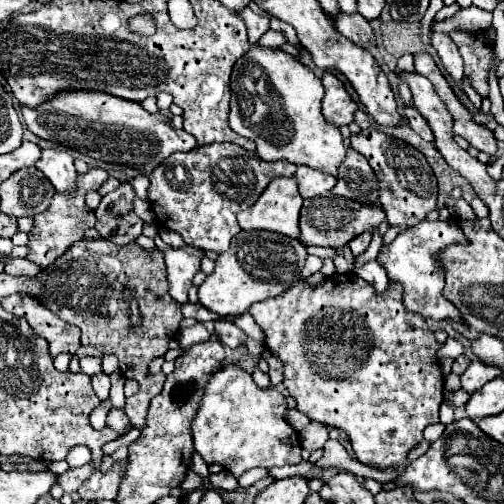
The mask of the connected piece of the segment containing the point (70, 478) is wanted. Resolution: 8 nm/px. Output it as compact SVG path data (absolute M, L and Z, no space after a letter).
M87 463L83 467L75 467L75 469L69 469L67 473L63 473L61 475L61 487L63 487L63 491L69 493L69 495L77 493L77 489L83 485L83 481L87 481L93 475L93 469L95 469L95 465Z

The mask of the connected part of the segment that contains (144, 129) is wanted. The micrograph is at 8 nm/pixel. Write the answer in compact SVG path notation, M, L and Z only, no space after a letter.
M63 93L51 103L39 105L37 109L21 107L21 111L27 127L37 137L51 139L105 163L137 169L145 175L149 175L171 153L191 151L197 147L197 139L185 129L175 129L169 115L151 115L139 103L107 93Z

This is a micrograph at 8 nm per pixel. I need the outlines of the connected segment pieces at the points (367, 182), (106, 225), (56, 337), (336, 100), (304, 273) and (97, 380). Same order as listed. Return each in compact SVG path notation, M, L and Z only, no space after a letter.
M347 147L347 155L339 165L337 185L333 187L333 193L357 199L361 203L375 203L379 197L379 183L373 169L369 167L367 159L353 147Z
M123 181L117 191L107 193L101 199L99 207L95 209L95 229L101 237L117 245L127 245L141 235L143 221L133 213L133 199L135 191L129 181Z
M9 295L1 301L1 305L17 317L25 317L33 331L49 341L51 357L57 357L59 353L75 353L81 347L81 331L51 313L45 305L41 305L41 301L23 295Z
M325 73L321 81L325 85L325 97L323 97L323 117L325 117L325 121L335 125L335 127L343 127L343 125L353 123L357 103L349 97L343 83L331 73Z
M309 255L303 269L301 270L301 276L303 279L309 275L313 275L321 269L323 265L323 259L314 255Z
M99 373L99 375L93 375L93 391L97 393L97 397L103 401L109 397L109 377L105 373Z

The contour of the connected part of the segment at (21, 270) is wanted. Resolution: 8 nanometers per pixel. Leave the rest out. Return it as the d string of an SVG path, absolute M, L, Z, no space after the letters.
M15 257L15 259L7 259L5 271L7 271L9 275L37 275L37 273L41 271L41 267L35 265L33 261L29 261L29 259L19 259L19 257Z

